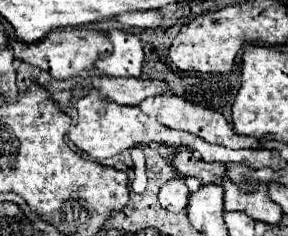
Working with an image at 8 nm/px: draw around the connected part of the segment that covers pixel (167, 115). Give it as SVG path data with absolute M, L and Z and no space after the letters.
M164 93L164 95L154 95L154 97L148 97L144 99L142 103L138 103L138 107L150 115L150 117L156 117L162 125L170 127L170 129L180 129L180 131L188 131L192 135L198 135L210 143L218 143L218 145L224 145L224 147L232 147L232 149L244 149L244 147L260 147L260 145L268 145L270 141L268 139L262 139L262 141L256 141L254 137L240 137L232 127L230 123L224 119L222 113L214 111L214 109L206 109L206 107L200 107L200 105L194 105L194 103L188 103L186 99L182 97L176 97L172 93Z

